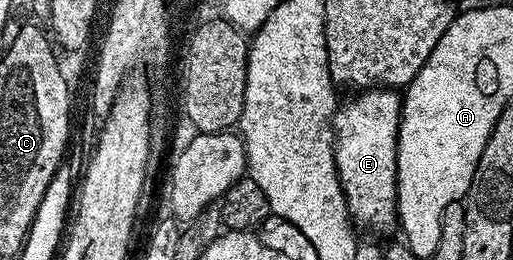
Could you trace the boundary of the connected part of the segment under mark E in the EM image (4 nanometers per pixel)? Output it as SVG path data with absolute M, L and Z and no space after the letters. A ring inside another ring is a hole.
M367 88L342 103L333 117L333 153L354 225L389 228L397 224L397 135L402 97L392 88Z

